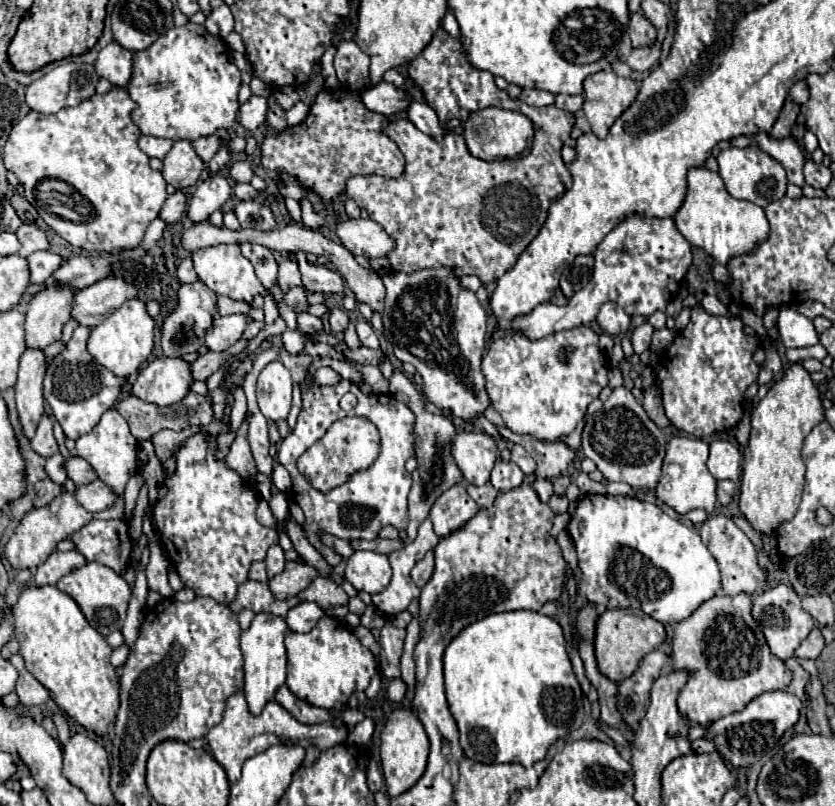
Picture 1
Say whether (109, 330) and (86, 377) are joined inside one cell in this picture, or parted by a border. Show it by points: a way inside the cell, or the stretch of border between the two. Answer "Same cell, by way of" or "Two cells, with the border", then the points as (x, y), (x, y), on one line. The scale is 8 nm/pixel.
Two cells, with the border (92, 329), (87, 342), (89, 354), (101, 366), (108, 368), (113, 374), (130, 380)

